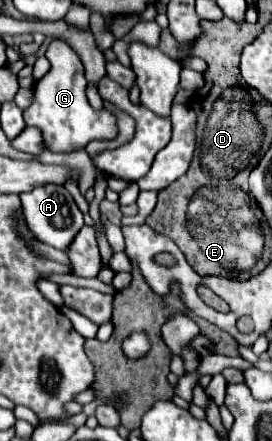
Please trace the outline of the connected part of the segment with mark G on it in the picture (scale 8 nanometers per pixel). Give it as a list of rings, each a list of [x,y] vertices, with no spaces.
[[[53,40],[45,56],[51,62],[51,70],[35,82],[35,100],[23,112],[27,126],[41,128],[45,144],[51,152],[69,152],[79,146],[87,146],[87,142],[95,138],[113,138],[117,134],[115,116],[107,110],[93,110],[89,106],[85,96],[87,80],[77,52],[67,42]]]

